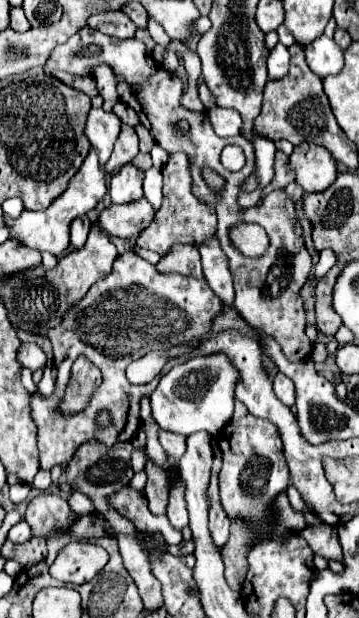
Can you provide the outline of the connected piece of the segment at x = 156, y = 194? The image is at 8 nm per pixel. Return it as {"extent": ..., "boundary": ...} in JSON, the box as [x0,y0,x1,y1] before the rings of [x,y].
{"extent":[143,166,163,210],"boundary":[[[153,166],[145,172],[143,188],[145,188],[145,198],[153,204],[155,210],[159,210],[161,200],[163,200],[163,196],[161,196],[161,170],[159,168]]]}

